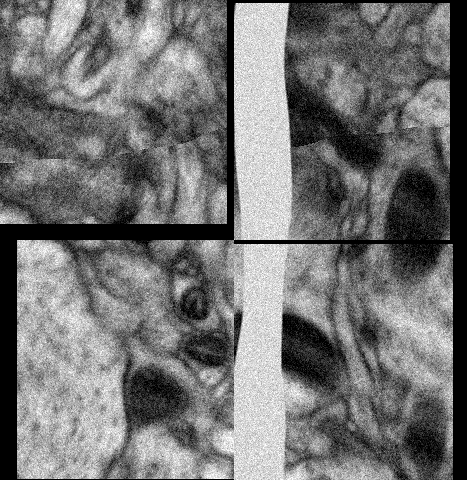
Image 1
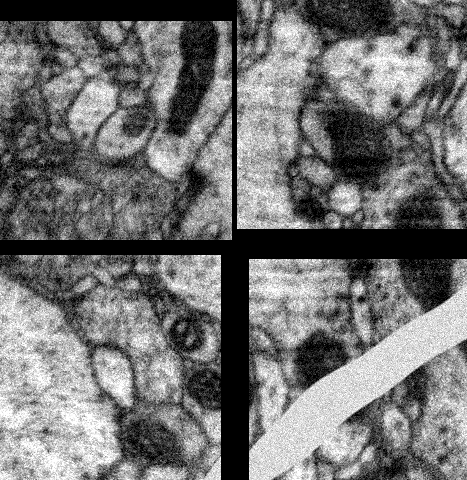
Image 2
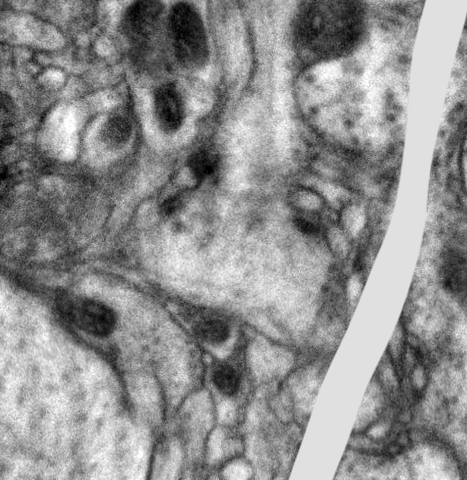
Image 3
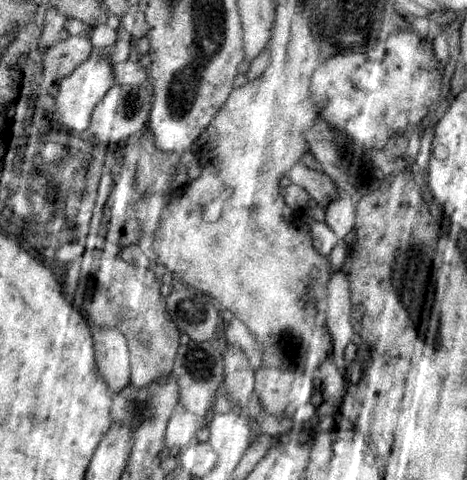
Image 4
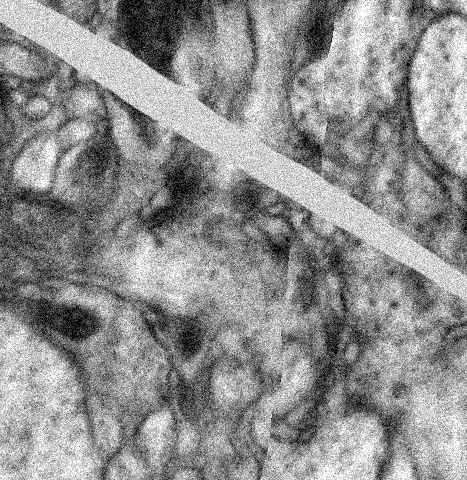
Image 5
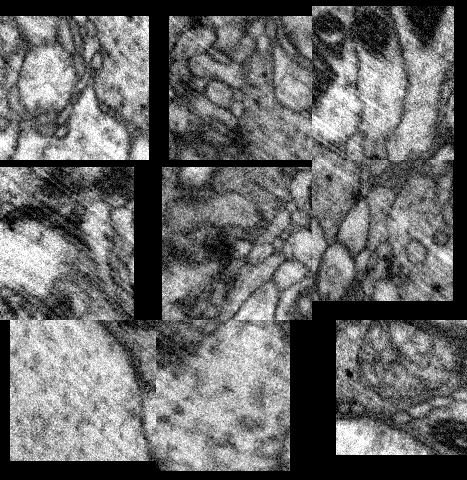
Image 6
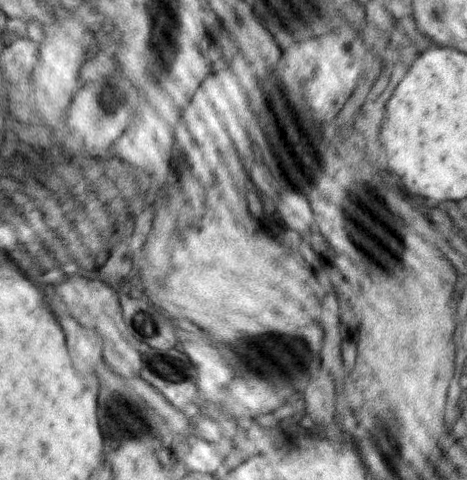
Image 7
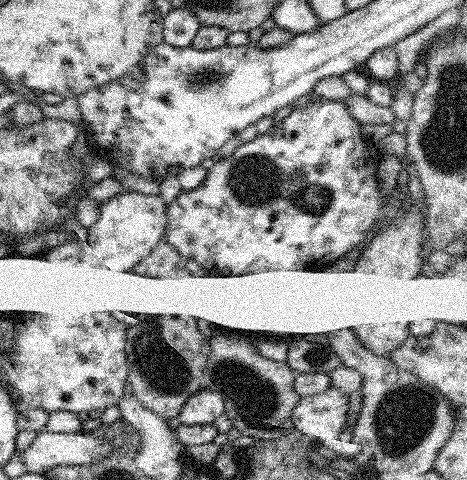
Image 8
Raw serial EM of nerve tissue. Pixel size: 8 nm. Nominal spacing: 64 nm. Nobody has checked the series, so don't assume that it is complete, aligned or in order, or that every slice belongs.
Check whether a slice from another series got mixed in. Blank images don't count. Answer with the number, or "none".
8

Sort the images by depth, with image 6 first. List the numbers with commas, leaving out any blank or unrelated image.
6, 5, 3, 4, 2, 7, 1

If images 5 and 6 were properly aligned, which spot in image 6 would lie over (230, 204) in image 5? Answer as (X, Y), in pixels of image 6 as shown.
(96, 196)

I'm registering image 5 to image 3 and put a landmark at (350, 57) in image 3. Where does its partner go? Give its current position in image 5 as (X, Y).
(340, 21)

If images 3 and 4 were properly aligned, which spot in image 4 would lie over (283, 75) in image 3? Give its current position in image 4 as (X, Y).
(298, 67)

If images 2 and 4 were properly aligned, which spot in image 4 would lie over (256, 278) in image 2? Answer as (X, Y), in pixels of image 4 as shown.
(231, 257)

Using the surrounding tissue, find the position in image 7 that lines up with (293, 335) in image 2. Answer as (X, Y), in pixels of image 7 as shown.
(239, 332)

